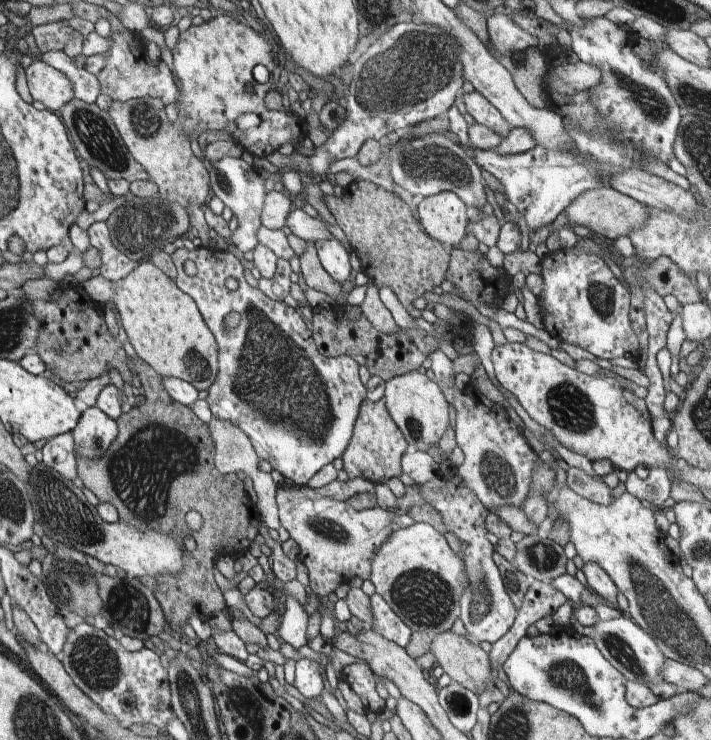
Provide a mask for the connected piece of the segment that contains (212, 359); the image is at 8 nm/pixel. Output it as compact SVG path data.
M142 260L142 263L138 265L134 270L132 270L132 272L128 274L128 276L125 276L124 278L116 281L116 284L114 284L114 298L112 298L112 300L114 300L113 307L116 307L116 310L118 310L118 315L116 316L118 317L120 324L122 324L122 326L124 327L128 340L134 347L134 350L136 351L136 354L139 356L139 358L142 358L144 362L150 364L150 366L152 366L154 370L159 372L160 376L176 377L185 380L186 382L192 384L192 386L194 386L197 391L208 390L212 386L212 383L216 380L216 375L219 367L219 350L217 347L215 336L214 334L212 334L212 331L206 326L206 322L204 322L203 316L198 310L196 301L189 294L186 294L185 291L183 291L181 287L177 285L177 282L173 278L170 278L169 275L165 273L165 271L157 267L150 260Z

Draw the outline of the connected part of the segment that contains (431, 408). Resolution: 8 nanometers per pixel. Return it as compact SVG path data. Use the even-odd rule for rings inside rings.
M412 371L386 381L385 405L394 422L401 427L402 434L408 439L411 450L427 453L431 446L439 444L450 427L451 404L446 402L438 385L435 380L430 380L419 371Z

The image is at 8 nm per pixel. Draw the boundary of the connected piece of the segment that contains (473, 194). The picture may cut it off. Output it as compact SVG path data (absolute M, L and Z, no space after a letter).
M431 134L409 138L402 136L390 147L390 170L393 182L408 190L417 200L442 191L450 191L466 201L472 209L482 209L489 201L489 193L482 184L480 167L460 145L444 135Z

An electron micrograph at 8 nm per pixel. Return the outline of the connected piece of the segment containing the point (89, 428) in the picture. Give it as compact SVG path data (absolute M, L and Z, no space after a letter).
M96 405L84 409L78 426L72 431L78 460L101 457L116 440L120 428L117 421L104 414Z

